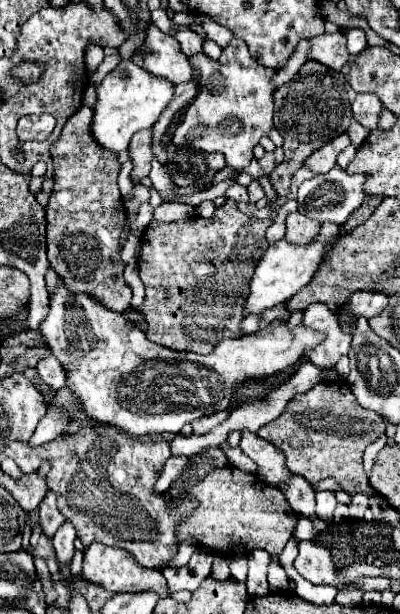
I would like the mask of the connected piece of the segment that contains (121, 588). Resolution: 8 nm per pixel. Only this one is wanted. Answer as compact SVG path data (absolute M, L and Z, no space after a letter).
M92 542L90 548L84 550L84 566L82 566L82 576L88 582L96 582L100 586L104 586L110 592L140 592L140 590L156 590L162 598L168 596L166 590L166 578L162 576L160 570L150 570L150 568L142 568L138 566L138 562L134 562L134 556L126 550L118 550L118 548L110 548L98 542Z

